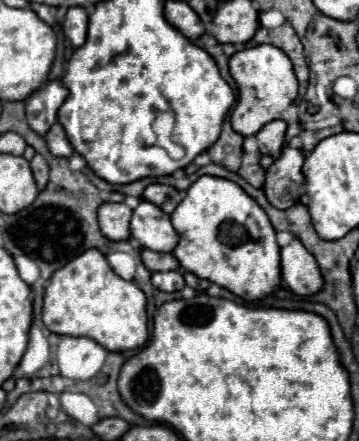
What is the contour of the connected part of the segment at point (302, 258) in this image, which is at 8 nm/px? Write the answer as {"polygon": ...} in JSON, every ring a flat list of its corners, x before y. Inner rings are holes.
{"polygon":[[294,237,286,247,280,247,282,281,296,295,314,295,320,291,322,277,312,253,308,253,298,237]]}

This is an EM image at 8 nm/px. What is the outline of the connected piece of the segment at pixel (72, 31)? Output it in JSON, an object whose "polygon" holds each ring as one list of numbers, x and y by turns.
{"polygon":[[70,7,62,23,62,31,74,43,74,47,84,45,88,31,88,13,82,7]]}

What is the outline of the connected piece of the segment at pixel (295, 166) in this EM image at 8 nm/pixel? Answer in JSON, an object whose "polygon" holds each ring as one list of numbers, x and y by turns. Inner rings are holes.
{"polygon":[[284,147,280,157,268,167,264,193,278,209,288,209,300,201,304,193,304,153,294,147]]}

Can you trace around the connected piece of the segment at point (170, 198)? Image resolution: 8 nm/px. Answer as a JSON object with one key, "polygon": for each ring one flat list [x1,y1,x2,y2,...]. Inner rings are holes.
{"polygon":[[160,183,148,185,142,197,146,201,154,203,156,207,160,207,164,213,172,213,176,209,176,205,182,201,182,193,178,189,168,187,168,185,160,185]]}

